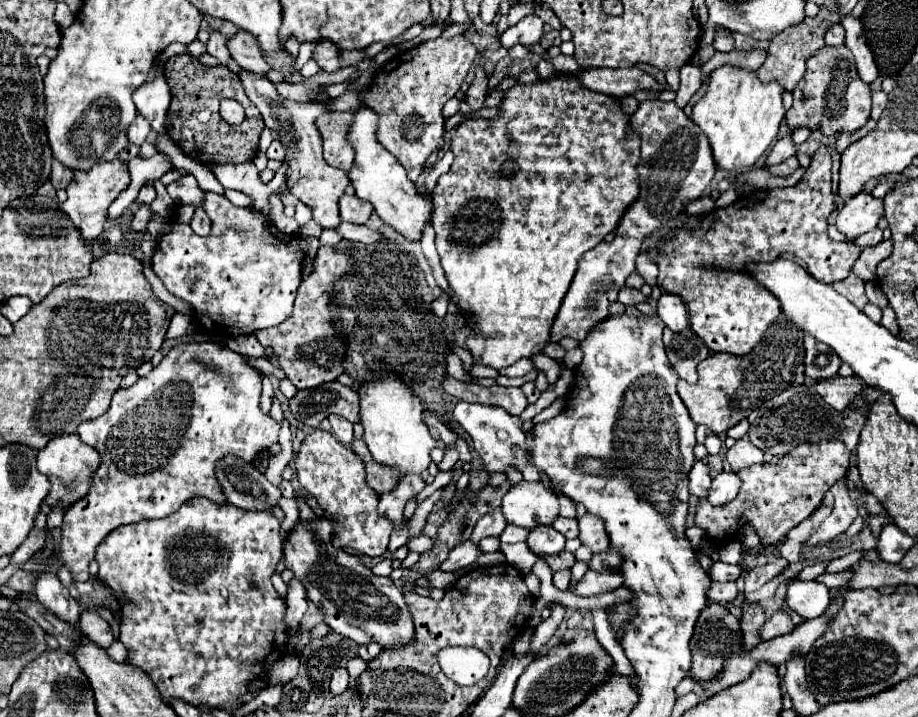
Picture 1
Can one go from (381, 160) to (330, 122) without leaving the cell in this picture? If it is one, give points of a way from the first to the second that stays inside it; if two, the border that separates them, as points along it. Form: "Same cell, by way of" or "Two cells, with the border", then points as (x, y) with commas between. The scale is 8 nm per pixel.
Two cells, with the border (347, 172), (351, 170), (356, 159), (354, 149), (346, 140), (346, 130), (352, 121), (354, 111)

